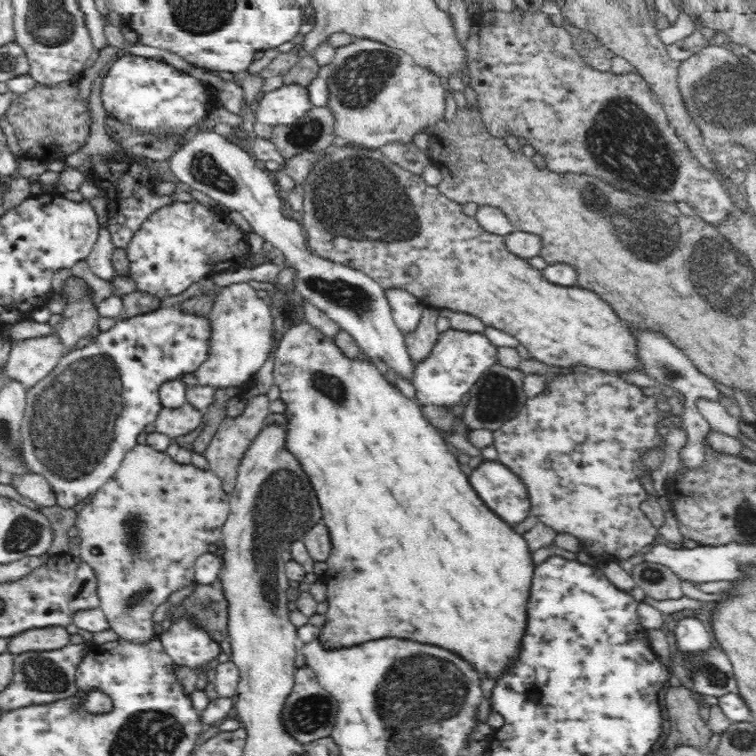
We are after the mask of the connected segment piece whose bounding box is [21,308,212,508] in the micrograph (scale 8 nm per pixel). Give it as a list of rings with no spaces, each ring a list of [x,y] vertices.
[[[160,308],[160,310],[150,312],[150,314],[133,316],[121,321],[116,320],[116,324],[110,330],[95,335],[91,344],[79,349],[74,348],[66,353],[60,358],[58,366],[50,374],[39,380],[31,389],[27,389],[27,405],[21,426],[23,456],[27,466],[32,468],[32,473],[42,475],[52,486],[56,496],[56,505],[60,508],[74,508],[76,504],[86,500],[87,496],[92,497],[93,494],[96,494],[100,486],[113,478],[113,475],[119,470],[125,454],[138,444],[140,434],[144,434],[144,430],[148,430],[148,426],[152,426],[163,407],[159,397],[160,387],[168,381],[180,379],[187,372],[193,373],[208,358],[210,334],[212,334],[212,325],[206,318],[194,316],[193,311],[182,310],[180,312],[178,308]]]

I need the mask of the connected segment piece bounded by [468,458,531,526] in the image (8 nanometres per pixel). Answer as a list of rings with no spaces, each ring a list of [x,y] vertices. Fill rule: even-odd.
[[[484,458],[476,469],[468,471],[468,478],[473,489],[486,502],[485,505],[494,511],[494,514],[500,516],[503,521],[511,526],[516,526],[528,518],[531,506],[527,490],[525,490],[524,484],[521,484],[520,477],[513,474],[506,465]]]

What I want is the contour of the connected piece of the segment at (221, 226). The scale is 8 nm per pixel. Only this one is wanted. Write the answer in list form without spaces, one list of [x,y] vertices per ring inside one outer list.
[[[195,199],[174,202],[150,213],[126,249],[130,263],[129,278],[136,283],[137,290],[143,291],[147,297],[158,296],[161,299],[180,294],[202,277],[238,269],[250,254],[247,234],[232,222],[228,213],[206,207]]]

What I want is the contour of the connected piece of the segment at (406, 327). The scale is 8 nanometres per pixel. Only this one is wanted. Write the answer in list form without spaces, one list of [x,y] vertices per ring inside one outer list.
[[[404,289],[385,290],[391,308],[391,315],[396,326],[405,335],[415,332],[419,326],[424,305],[418,298],[405,292]]]

